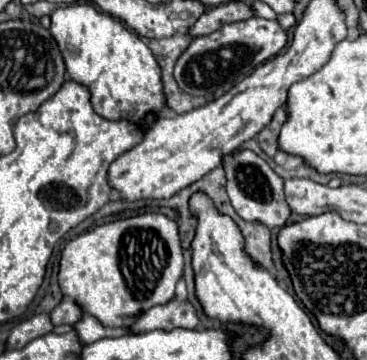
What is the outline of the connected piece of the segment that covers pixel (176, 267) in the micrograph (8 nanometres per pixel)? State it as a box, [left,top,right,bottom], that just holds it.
[58,214,182,328]

